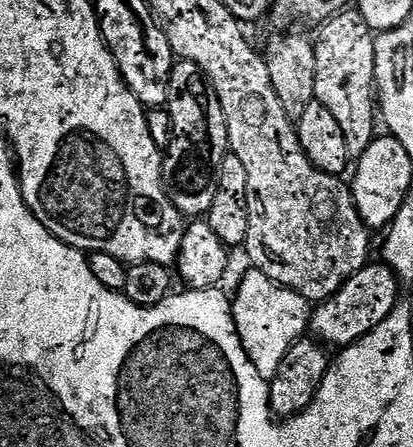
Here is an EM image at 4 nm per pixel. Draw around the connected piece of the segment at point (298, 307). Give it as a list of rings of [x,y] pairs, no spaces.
[[[251,266],[243,276],[239,297],[233,300],[235,328],[239,331],[245,354],[268,382],[275,377],[288,350],[306,333],[303,331],[309,328],[309,302],[303,296],[292,295],[290,304],[286,300],[288,296],[287,289],[275,284],[264,272]]]

